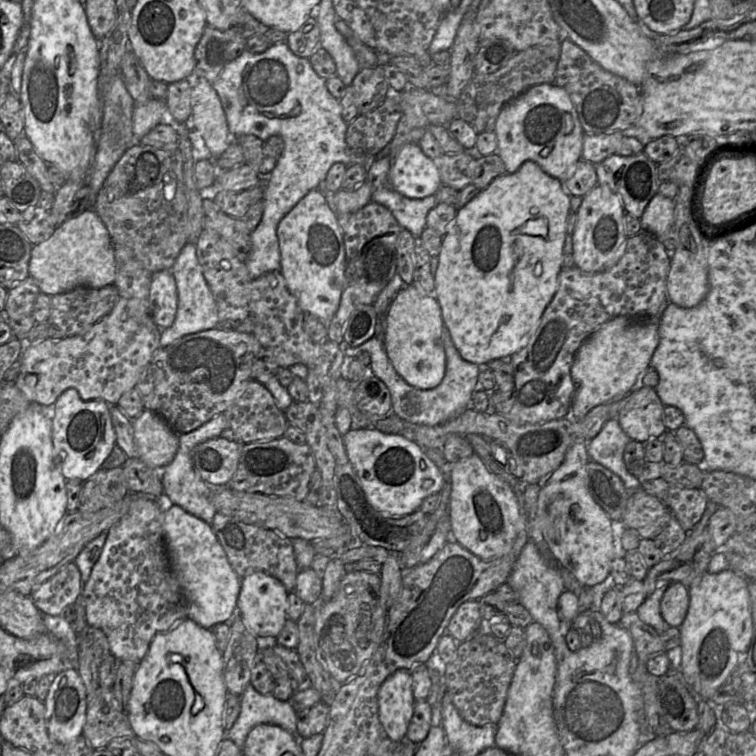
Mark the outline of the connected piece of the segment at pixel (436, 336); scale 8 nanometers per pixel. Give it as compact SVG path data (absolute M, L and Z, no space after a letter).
M412 283L392 300L385 320L385 331L378 331L396 372L411 386L421 390L437 387L443 380L446 355L442 341L443 319L438 301Z

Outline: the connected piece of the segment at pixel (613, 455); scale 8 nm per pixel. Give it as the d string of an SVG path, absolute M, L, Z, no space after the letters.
M609 419L601 431L588 442L591 461L597 462L618 475L630 491L639 490L640 479L630 474L623 460L625 446L631 441L617 419Z

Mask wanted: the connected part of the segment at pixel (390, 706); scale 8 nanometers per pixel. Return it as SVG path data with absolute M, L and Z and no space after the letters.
M398 669L382 683L378 704L385 735L393 741L405 740L415 706L410 670Z

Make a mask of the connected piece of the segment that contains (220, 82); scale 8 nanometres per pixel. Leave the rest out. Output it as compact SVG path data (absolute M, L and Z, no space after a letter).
M287 43L271 44L262 53L243 51L236 59L227 62L213 82L228 128L233 138L251 134L261 140L278 135L284 140L285 148L277 159L272 172L266 177L264 189L264 211L258 226L251 232L251 251L245 262L252 279L271 271L281 271L281 257L277 227L282 218L311 190L317 189L334 163L352 164L352 152L347 146L345 135L348 124L342 118L340 100L331 95L326 80L314 71L309 59L296 56Z

